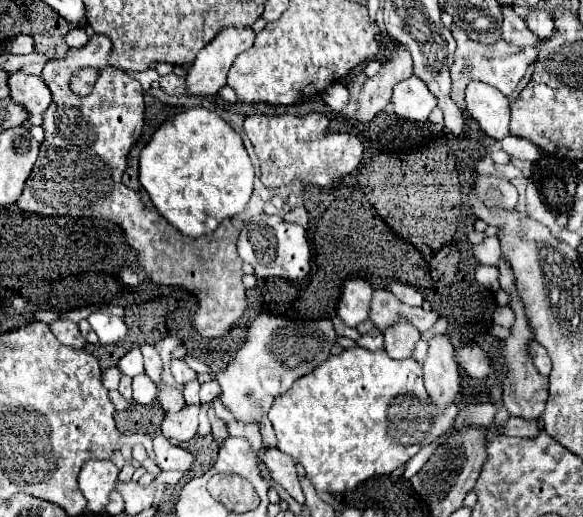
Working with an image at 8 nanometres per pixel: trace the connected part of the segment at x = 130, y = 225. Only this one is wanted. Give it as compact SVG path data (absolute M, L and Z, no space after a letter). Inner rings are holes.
M95 35L89 39L89 43L83 49L69 49L69 53L59 61L49 61L47 69L43 69L43 81L53 93L53 103L47 113L43 113L43 129L45 129L45 141L41 143L39 159L33 165L33 171L25 183L25 189L21 197L17 199L17 205L21 211L39 213L39 215L57 215L57 217L99 217L113 221L123 231L127 243L137 251L137 265L135 267L121 267L119 277L125 285L137 287L143 281L151 281L155 285L167 285L167 287L181 287L197 297L199 309L191 315L191 327L207 337L207 339L219 339L229 333L229 329L237 327L241 317L247 311L247 295L245 285L241 281L241 257L237 255L237 237L239 231L233 227L231 219L225 219L215 233L203 235L199 239L183 237L175 227L167 225L167 221L159 215L159 211L151 211L145 207L135 191L123 185L121 177L125 171L125 161L131 145L141 137L143 123L145 123L145 103L143 103L143 87L139 81L131 79L121 69L107 67L107 57L111 53L111 41L103 35ZM81 65L93 65L101 69L99 79L87 97L77 97L69 89L69 77L75 69Z

